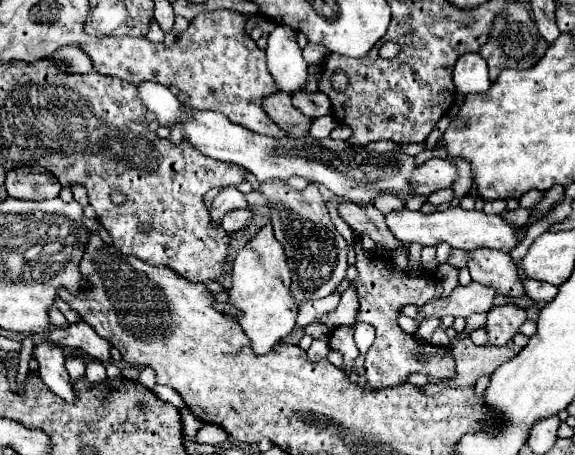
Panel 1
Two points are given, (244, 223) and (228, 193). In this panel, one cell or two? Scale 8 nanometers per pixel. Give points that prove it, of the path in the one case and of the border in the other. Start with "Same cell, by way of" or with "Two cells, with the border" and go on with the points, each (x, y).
Two cells, with the border (222, 225), (223, 218), (230, 211), (245, 209), (249, 207)

